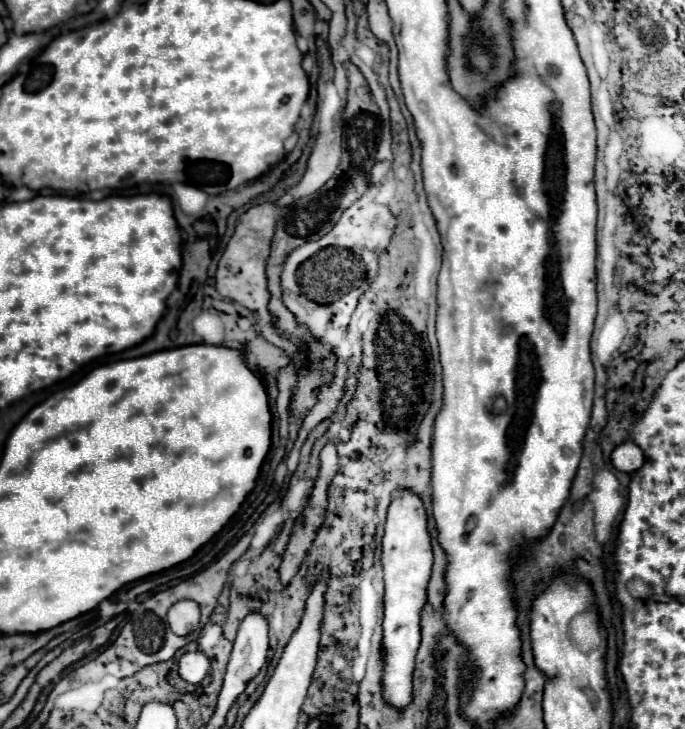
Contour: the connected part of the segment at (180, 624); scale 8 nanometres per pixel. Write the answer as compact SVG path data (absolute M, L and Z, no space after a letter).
M180 600L168 610L168 626L178 636L188 636L200 626L200 608L192 600Z

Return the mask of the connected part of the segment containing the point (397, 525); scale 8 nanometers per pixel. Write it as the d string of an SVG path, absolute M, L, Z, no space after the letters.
M402 490L402 496L394 500L388 508L386 532L382 540L382 568L384 568L384 634L382 634L382 658L384 658L384 674L382 674L382 698L388 706L396 710L404 710L412 702L412 672L414 658L420 646L420 610L426 602L426 584L432 570L432 546L430 534L426 528L426 512L422 500L414 496L410 490Z

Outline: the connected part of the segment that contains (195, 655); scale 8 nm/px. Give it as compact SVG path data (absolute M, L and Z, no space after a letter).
M186 652L180 660L178 660L178 674L184 682L188 684L198 684L202 682L202 678L208 674L210 670L210 662L202 652Z

